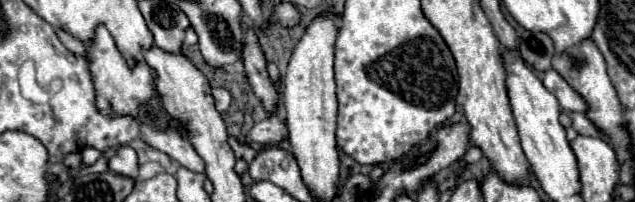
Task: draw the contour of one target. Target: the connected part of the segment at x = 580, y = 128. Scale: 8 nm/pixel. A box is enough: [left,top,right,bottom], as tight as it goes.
[567,112,603,136]

